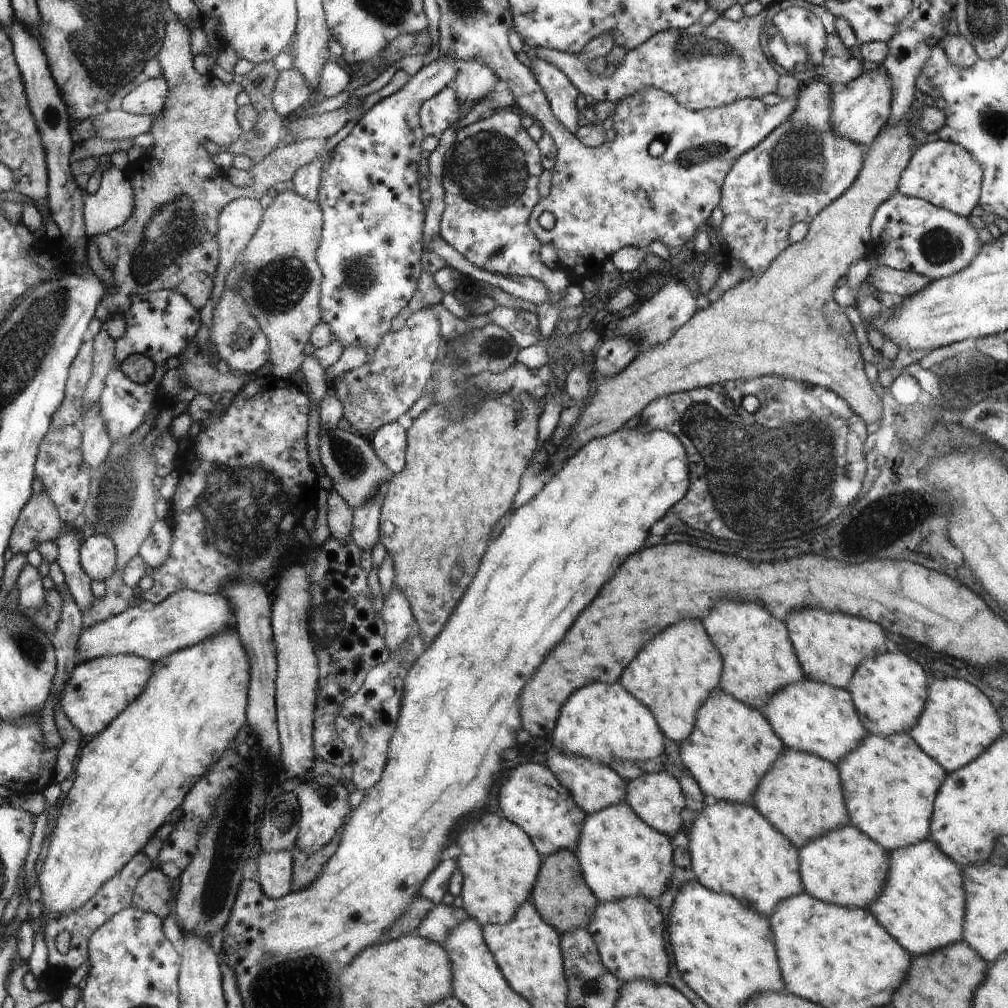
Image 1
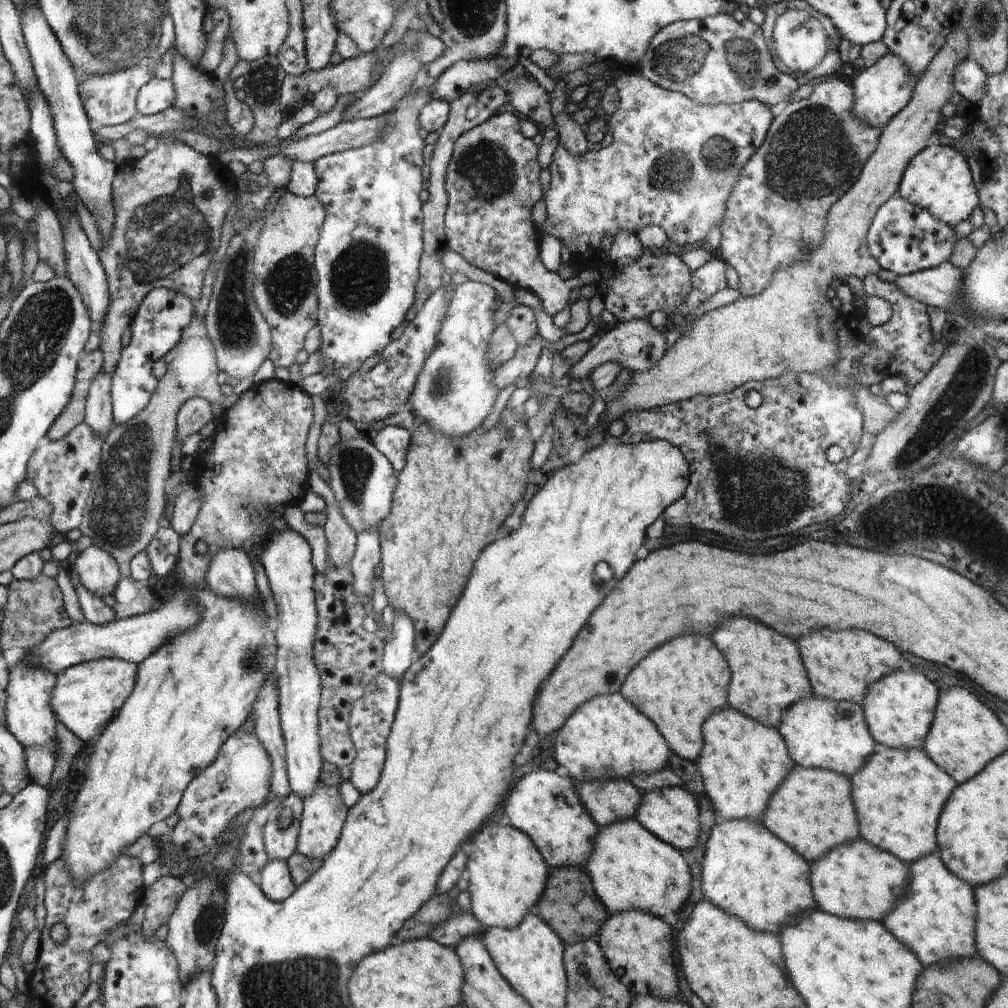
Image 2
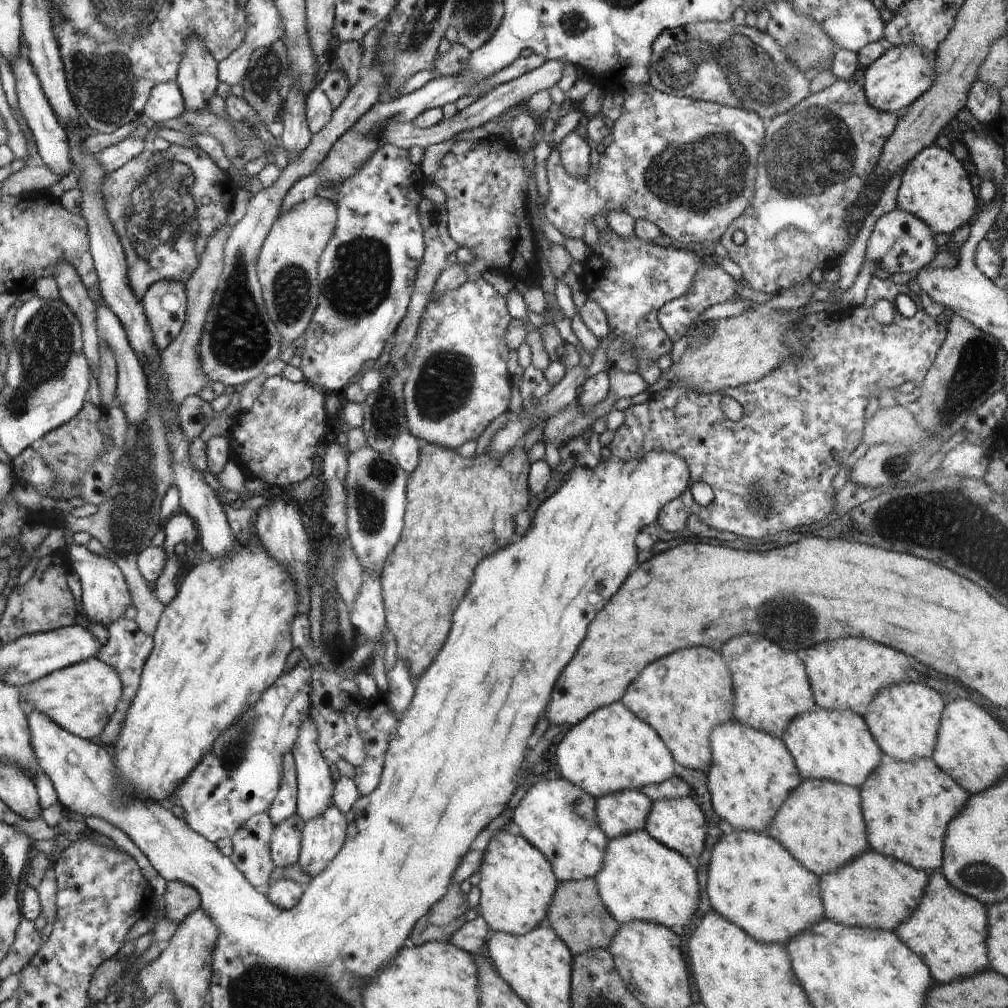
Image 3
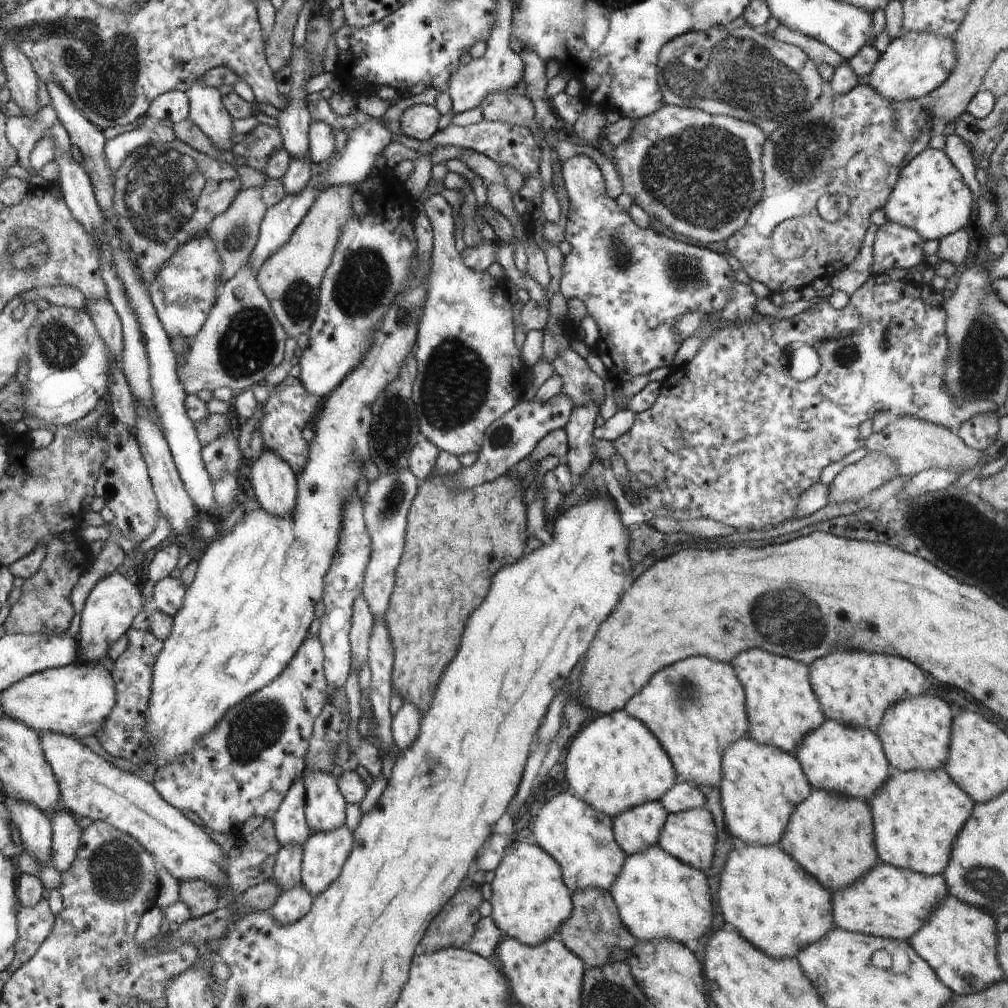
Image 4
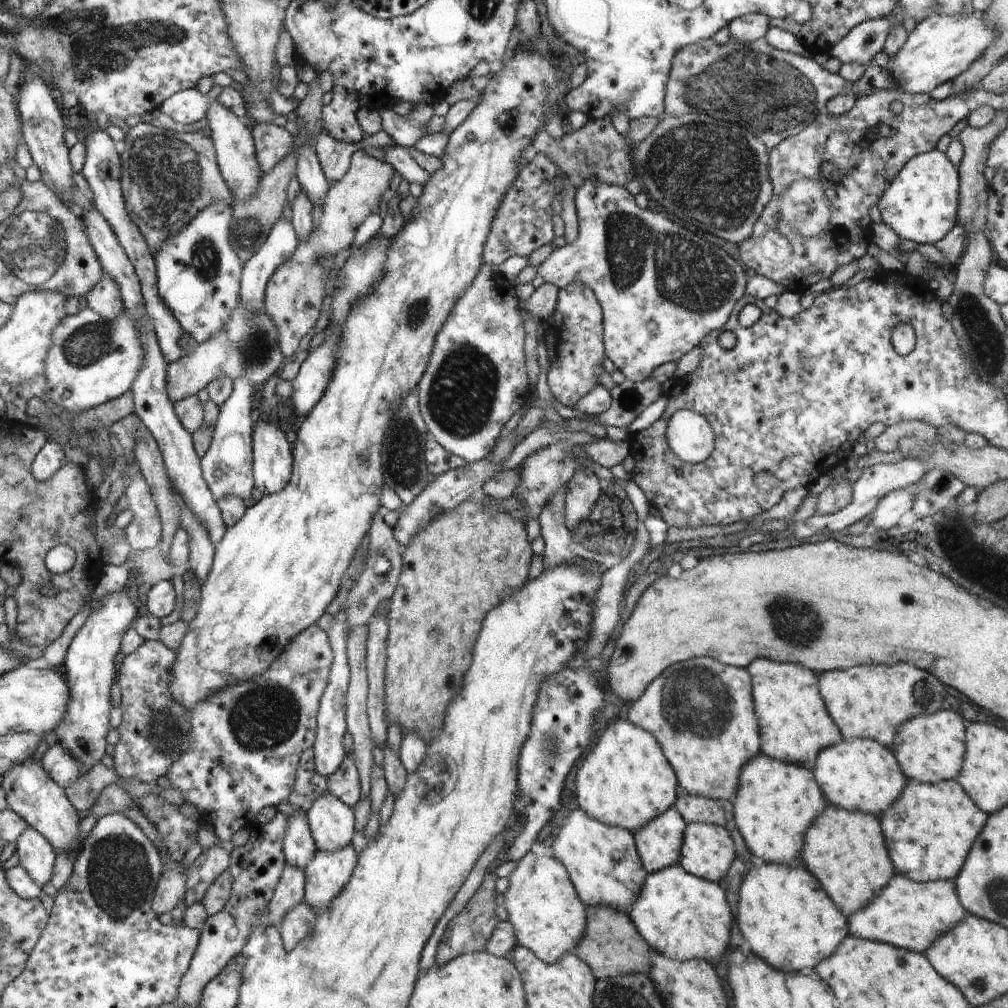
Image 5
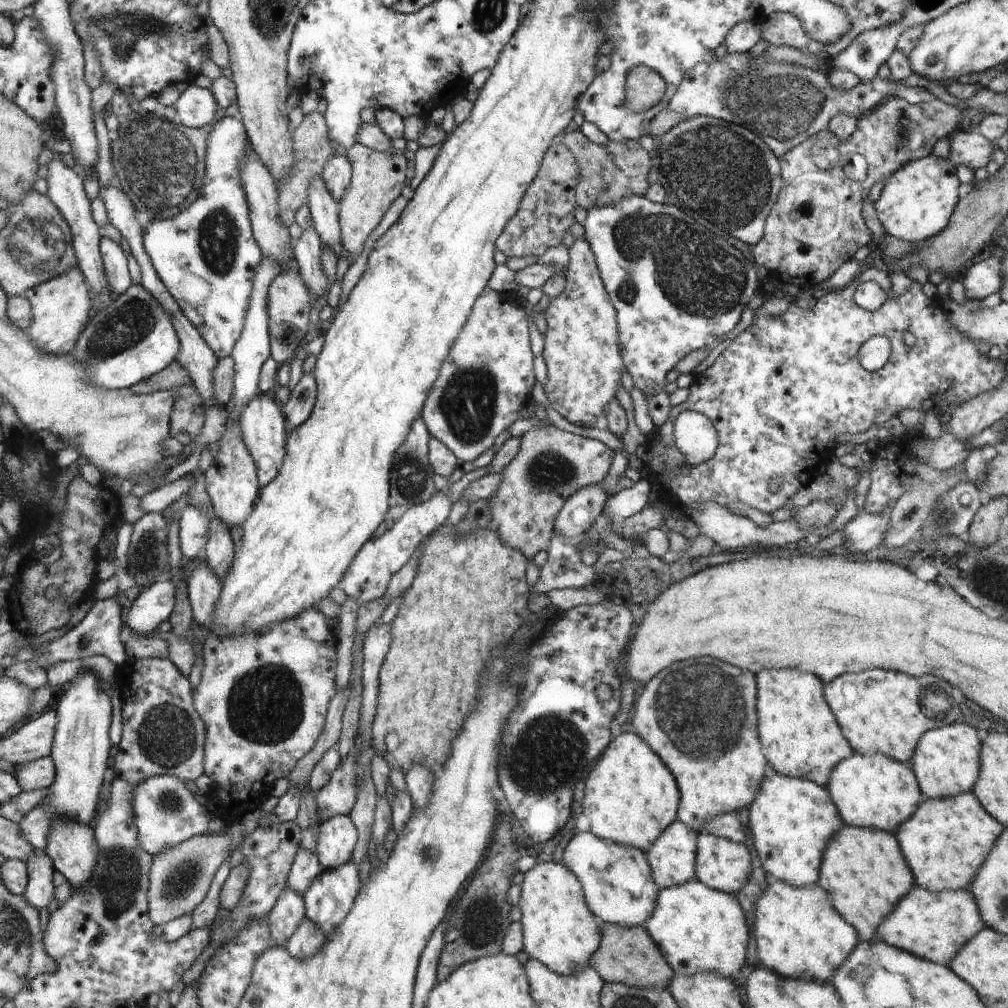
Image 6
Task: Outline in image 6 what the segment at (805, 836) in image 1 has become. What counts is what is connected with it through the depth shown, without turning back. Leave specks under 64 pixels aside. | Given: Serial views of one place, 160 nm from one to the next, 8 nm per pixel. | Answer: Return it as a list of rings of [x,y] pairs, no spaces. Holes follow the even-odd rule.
[[[846,824],[826,847],[818,884],[829,894],[833,907],[840,916],[856,929],[859,940],[869,943],[882,942],[879,940],[879,926],[895,910],[900,899],[903,899],[916,885],[914,875],[894,834]]]

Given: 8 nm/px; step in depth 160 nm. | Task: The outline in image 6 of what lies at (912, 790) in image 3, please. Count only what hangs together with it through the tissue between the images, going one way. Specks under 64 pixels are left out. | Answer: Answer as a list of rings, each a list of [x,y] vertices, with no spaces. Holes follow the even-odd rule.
[[[972,792],[946,799],[926,799],[911,817],[899,826],[894,836],[914,875],[915,884],[930,892],[967,890],[1002,834],[1003,826],[988,815]]]

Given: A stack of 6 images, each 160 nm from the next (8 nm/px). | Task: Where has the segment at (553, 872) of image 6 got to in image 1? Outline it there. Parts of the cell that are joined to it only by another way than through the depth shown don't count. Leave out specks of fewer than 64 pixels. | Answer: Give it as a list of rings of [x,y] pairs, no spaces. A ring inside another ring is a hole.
[[[486,813],[464,824],[456,845],[462,849],[456,860],[458,870],[463,874],[463,910],[480,926],[510,922],[520,904],[531,899],[536,876],[543,865],[544,858],[534,842],[506,817]]]

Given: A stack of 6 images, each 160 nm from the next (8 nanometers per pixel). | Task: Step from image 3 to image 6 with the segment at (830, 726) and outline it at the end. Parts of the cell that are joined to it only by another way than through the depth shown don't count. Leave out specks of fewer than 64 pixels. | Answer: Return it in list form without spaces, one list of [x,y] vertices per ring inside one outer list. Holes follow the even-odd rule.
[[[854,753],[850,758],[841,760],[833,768],[826,788],[844,824],[892,834],[916,812],[919,804],[927,799],[918,786],[916,775],[908,765],[880,753],[867,755]]]

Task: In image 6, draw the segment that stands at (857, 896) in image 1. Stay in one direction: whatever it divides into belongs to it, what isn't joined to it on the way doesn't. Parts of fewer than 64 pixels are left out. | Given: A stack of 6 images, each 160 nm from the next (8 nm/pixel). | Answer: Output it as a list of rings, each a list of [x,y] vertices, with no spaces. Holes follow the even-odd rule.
[[[915,885],[879,926],[879,940],[917,957],[949,966],[957,952],[985,926],[968,890],[930,892]]]

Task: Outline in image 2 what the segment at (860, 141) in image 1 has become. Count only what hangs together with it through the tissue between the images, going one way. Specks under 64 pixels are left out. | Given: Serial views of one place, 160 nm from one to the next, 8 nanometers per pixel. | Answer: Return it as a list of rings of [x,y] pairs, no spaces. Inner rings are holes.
[[[886,54],[873,66],[860,72],[860,75],[851,84],[852,90],[854,90],[854,106],[852,106],[854,116],[872,128],[884,128],[910,102],[914,86],[921,76],[921,74],[916,74],[916,76],[910,74],[908,66],[898,56]]]

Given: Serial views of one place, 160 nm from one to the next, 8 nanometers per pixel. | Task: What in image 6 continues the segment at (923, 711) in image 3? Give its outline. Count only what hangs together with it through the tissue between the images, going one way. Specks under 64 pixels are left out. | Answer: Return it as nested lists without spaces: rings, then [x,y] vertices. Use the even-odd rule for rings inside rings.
[[[961,720],[927,730],[920,737],[911,760],[911,769],[924,796],[928,799],[946,799],[970,793],[979,777],[981,741],[977,730]]]

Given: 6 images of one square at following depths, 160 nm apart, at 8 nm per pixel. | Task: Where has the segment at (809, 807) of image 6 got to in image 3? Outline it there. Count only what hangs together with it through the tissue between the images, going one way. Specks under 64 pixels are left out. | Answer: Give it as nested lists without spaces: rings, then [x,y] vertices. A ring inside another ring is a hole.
[[[730,720],[713,728],[711,766],[706,771],[713,811],[732,830],[766,833],[781,805],[801,784],[802,776],[782,739]]]

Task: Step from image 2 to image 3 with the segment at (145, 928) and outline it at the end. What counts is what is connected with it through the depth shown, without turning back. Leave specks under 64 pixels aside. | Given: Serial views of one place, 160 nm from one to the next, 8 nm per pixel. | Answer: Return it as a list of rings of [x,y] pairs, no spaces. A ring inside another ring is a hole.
[[[180,881],[167,882],[161,901],[164,902],[165,917],[178,925],[202,906],[199,892],[192,885]]]

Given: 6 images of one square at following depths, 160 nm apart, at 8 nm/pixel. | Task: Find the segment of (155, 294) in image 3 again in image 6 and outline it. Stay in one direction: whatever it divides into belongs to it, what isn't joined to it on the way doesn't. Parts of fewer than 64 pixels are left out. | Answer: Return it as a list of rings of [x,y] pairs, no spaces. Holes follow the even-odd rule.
[[[241,118],[213,122],[202,194],[175,217],[154,219],[143,227],[143,243],[158,278],[219,359],[231,355],[244,332],[253,279],[263,262],[241,175],[250,152]]]

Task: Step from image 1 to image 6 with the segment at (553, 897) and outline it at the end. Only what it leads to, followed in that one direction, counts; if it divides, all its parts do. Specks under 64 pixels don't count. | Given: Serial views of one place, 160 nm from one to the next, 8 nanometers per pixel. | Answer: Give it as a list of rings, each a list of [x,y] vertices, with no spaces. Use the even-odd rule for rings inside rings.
[[[598,921],[602,932],[601,946],[592,958],[591,967],[607,983],[622,983],[631,987],[668,989],[675,972],[656,946],[644,926],[621,927]]]

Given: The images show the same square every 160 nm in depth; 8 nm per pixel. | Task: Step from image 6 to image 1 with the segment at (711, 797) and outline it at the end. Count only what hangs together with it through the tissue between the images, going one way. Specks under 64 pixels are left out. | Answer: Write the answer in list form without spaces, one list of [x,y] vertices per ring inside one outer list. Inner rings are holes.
[[[697,619],[684,620],[684,622],[680,622],[680,624],[677,623],[676,625],[661,631],[661,634],[657,635],[652,641],[649,641],[649,644],[646,644],[645,648],[631,661],[631,664],[625,670],[621,680],[619,681],[619,684],[622,685],[623,688],[631,694],[631,696],[634,696],[638,702],[640,702],[645,708],[648,708],[648,711],[654,716],[658,727],[661,729],[661,732],[665,735],[665,737],[675,741],[679,746],[691,736],[693,729],[695,728],[696,716],[699,712],[700,706],[711,696],[712,693],[720,690],[719,683],[720,678],[722,677],[724,664],[721,655],[715,648],[715,645],[712,644],[711,640],[707,637],[705,627],[702,626],[702,624],[703,622],[698,622]]]

